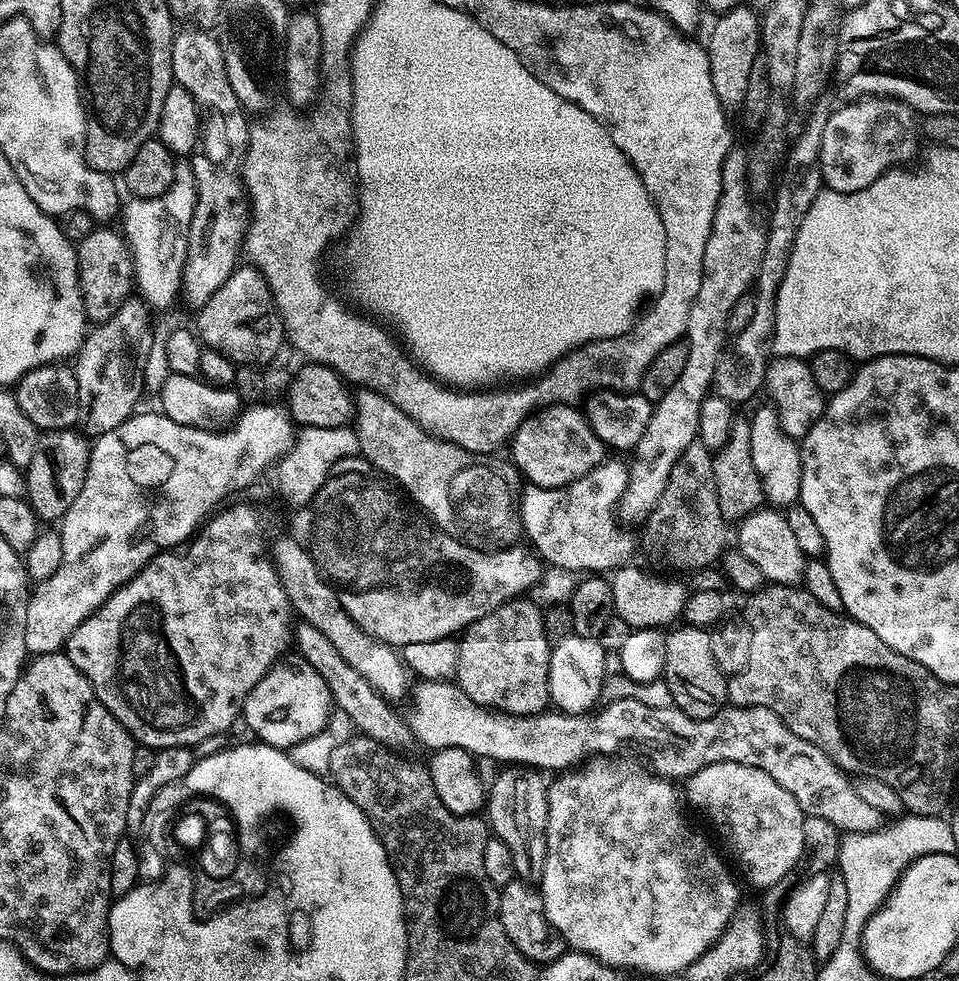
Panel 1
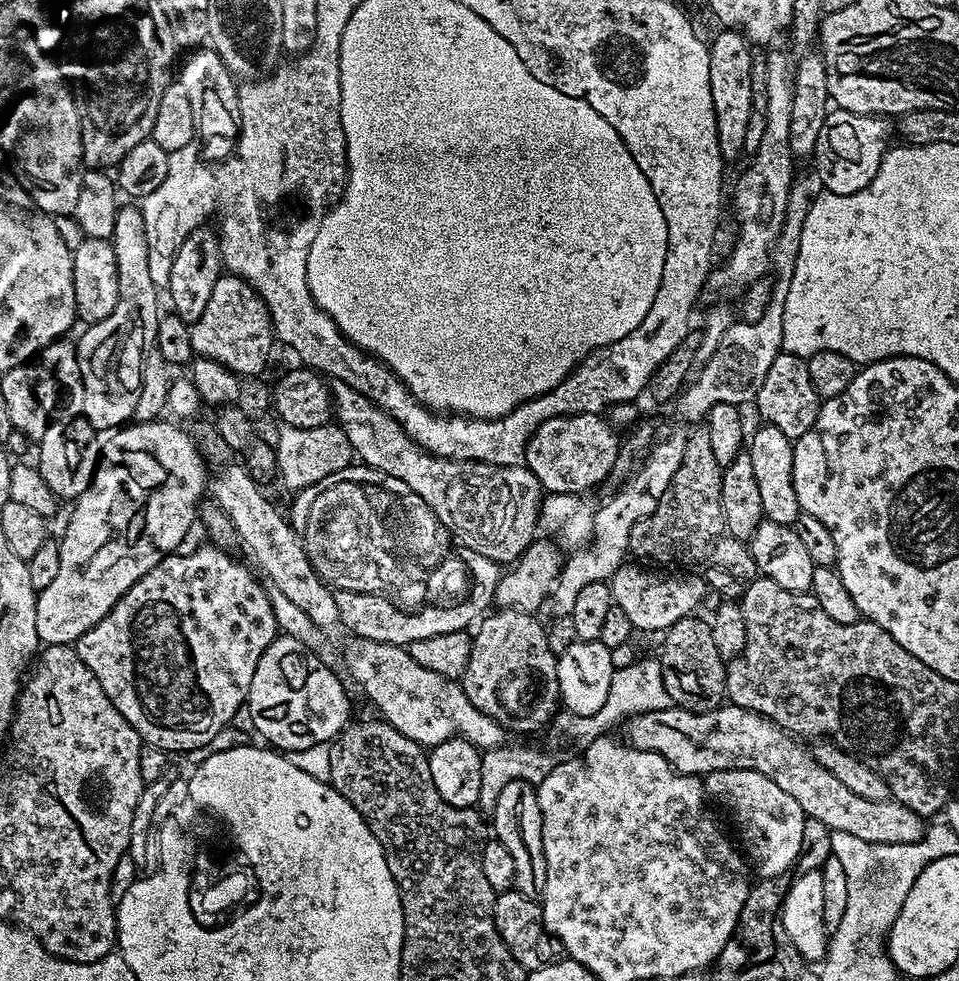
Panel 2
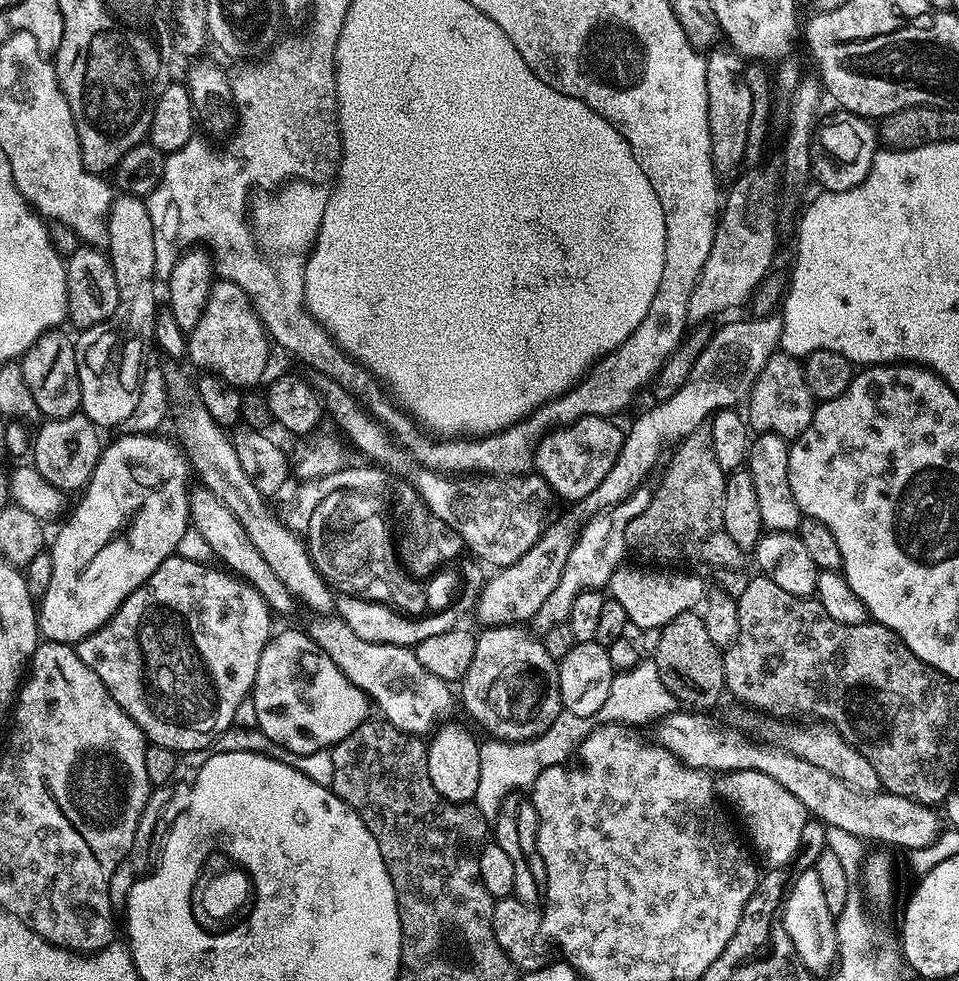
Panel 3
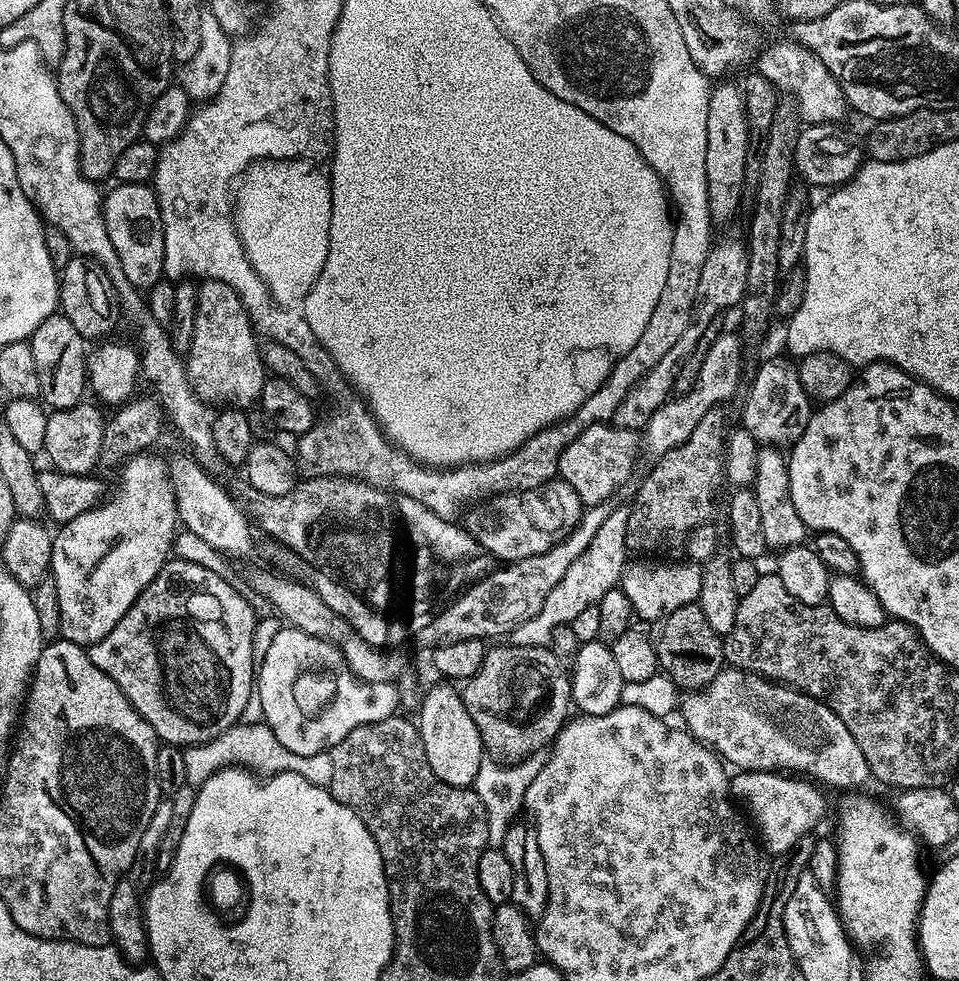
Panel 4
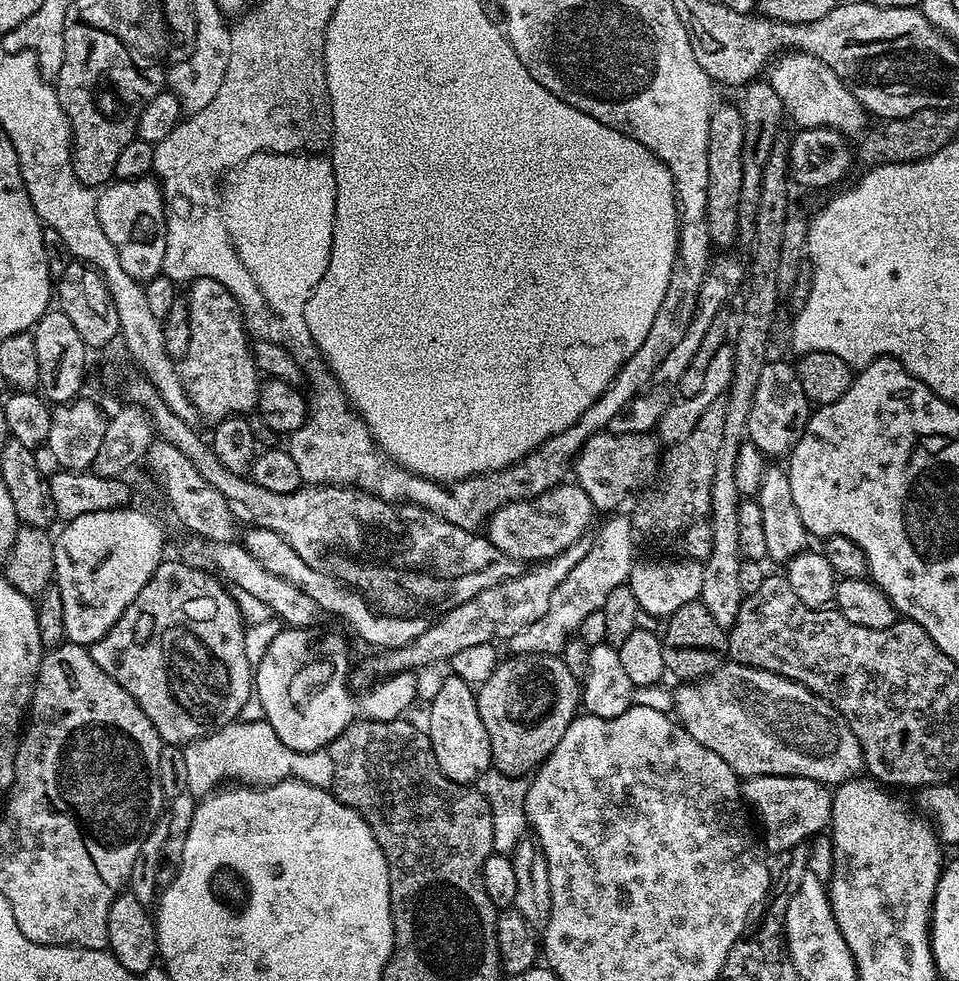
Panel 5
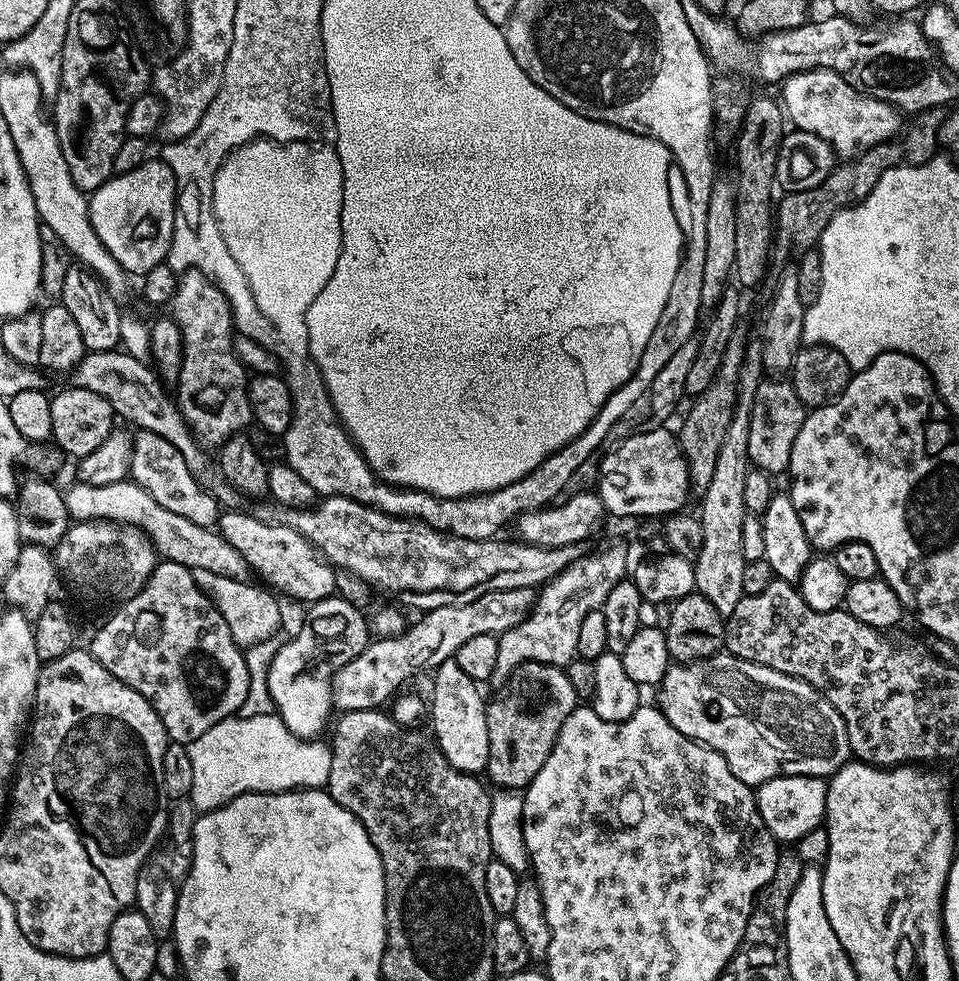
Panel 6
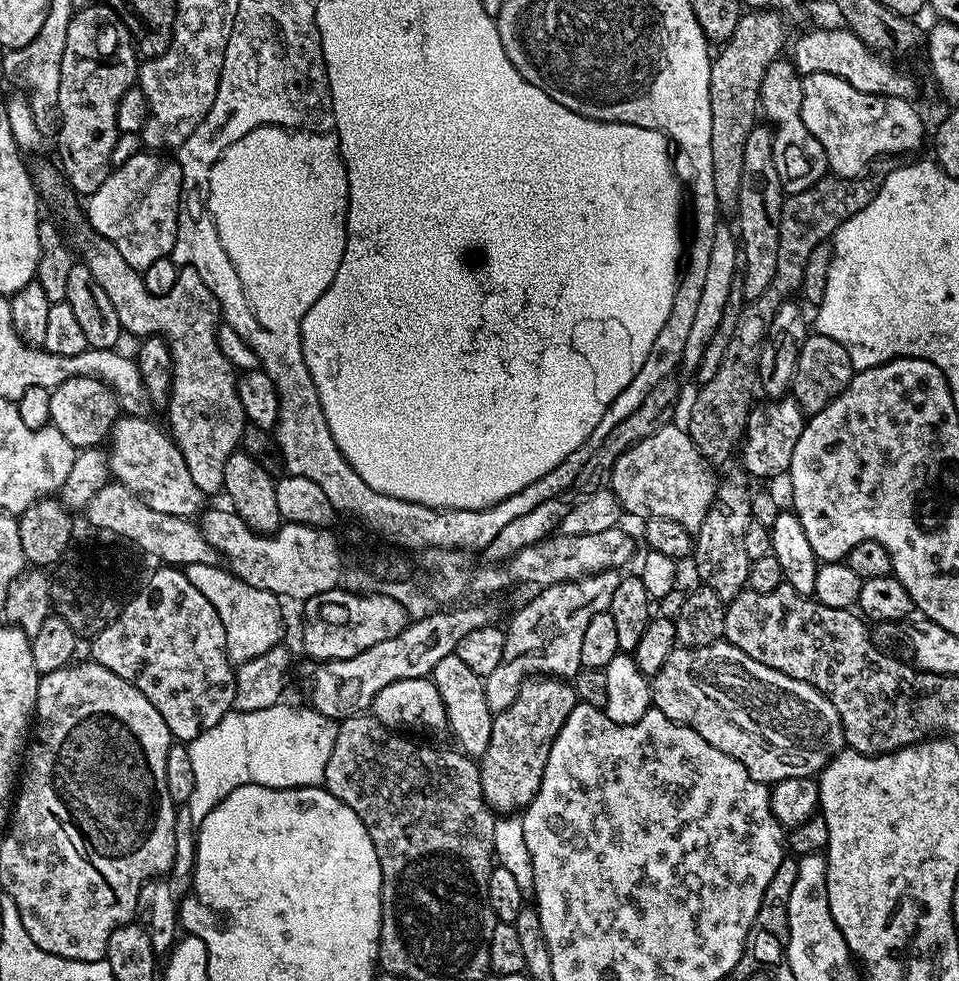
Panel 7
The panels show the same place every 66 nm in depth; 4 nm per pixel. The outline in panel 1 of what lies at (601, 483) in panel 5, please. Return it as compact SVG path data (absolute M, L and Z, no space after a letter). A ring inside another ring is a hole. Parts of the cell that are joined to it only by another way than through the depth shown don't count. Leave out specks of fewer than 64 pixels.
M552 404L528 416L511 438L510 459L520 469L523 479L538 488L561 488L590 470L594 470L606 459L606 445L588 425L579 407L570 404Z

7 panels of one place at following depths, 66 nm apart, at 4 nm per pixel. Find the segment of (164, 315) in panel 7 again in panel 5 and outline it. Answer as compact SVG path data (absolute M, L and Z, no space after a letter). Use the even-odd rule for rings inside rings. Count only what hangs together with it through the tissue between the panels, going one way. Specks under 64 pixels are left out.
M198 278L191 281L187 289L188 313L190 314L190 350L182 368L184 389L197 413L211 422L219 422L227 416L243 416L256 408L256 395L260 393L262 373L256 368L248 329L244 326L244 315L240 303L214 278Z

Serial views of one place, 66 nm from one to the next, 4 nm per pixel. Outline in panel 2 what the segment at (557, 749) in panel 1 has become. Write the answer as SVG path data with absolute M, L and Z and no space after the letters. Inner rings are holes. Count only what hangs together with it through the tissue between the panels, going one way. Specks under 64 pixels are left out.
M359 638L349 641L342 648L343 667L348 667L357 686L372 699L373 706L381 712L377 713L394 726L394 730L406 734L406 738L421 746L431 746L460 736L481 750L499 748L505 743L506 729L501 724L475 708L457 681L446 680L434 674L434 670L418 666L418 662L410 658L407 647ZM673 706L666 710L632 716L627 720L626 728L626 740L632 747L662 754L662 758L666 758L677 772L684 772L687 776L703 778L710 772L722 770L754 770L770 778L770 782L782 786L782 790L786 790L786 794L790 794L790 798L794 798L794 802L802 806L807 819L820 820L834 832L846 830L846 834L854 834L854 838L862 838L862 842L871 844L909 844L924 837L925 817L891 798L871 800L852 793L847 786L842 786L842 782L838 782L838 778L834 778L834 774L830 774L830 770L816 761L809 749L807 752L800 745L803 743L799 739L789 735L769 716L761 716L758 712L735 706L721 706L712 712L687 712L685 708Z

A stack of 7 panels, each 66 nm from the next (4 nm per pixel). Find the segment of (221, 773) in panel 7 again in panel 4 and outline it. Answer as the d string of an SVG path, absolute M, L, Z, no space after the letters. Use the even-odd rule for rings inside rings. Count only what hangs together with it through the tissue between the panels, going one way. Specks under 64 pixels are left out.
M237 722L231 728L226 729L222 735L207 740L204 744L185 747L183 753L186 758L186 778L188 783L193 786L205 784L213 774L219 772L221 768L229 766L241 766L257 774L293 772L306 778L306 782L321 786L328 785L330 774L334 774L334 762L327 751L310 754L309 757L291 753L278 742L272 729L264 722L254 725Z

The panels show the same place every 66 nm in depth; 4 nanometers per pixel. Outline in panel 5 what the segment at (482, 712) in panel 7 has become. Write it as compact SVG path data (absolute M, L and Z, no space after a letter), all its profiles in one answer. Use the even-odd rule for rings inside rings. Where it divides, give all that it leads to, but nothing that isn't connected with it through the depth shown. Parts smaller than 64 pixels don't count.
M451 674L445 676L428 708L428 740L432 743L434 758L443 776L459 784L475 785L492 763L490 738L486 734L486 726L482 726L482 718L478 718L473 685Z

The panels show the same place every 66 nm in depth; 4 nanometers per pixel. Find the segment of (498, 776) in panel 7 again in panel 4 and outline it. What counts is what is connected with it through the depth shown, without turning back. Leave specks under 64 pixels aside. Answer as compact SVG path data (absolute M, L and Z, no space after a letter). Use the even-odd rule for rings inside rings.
M500 642L492 647L485 651L480 669L463 685L464 705L470 718L474 718L474 726L478 726L491 759L501 762L524 760L536 752L545 751L560 735L569 719L568 708L572 704L570 672L548 646L533 646L528 642Z

